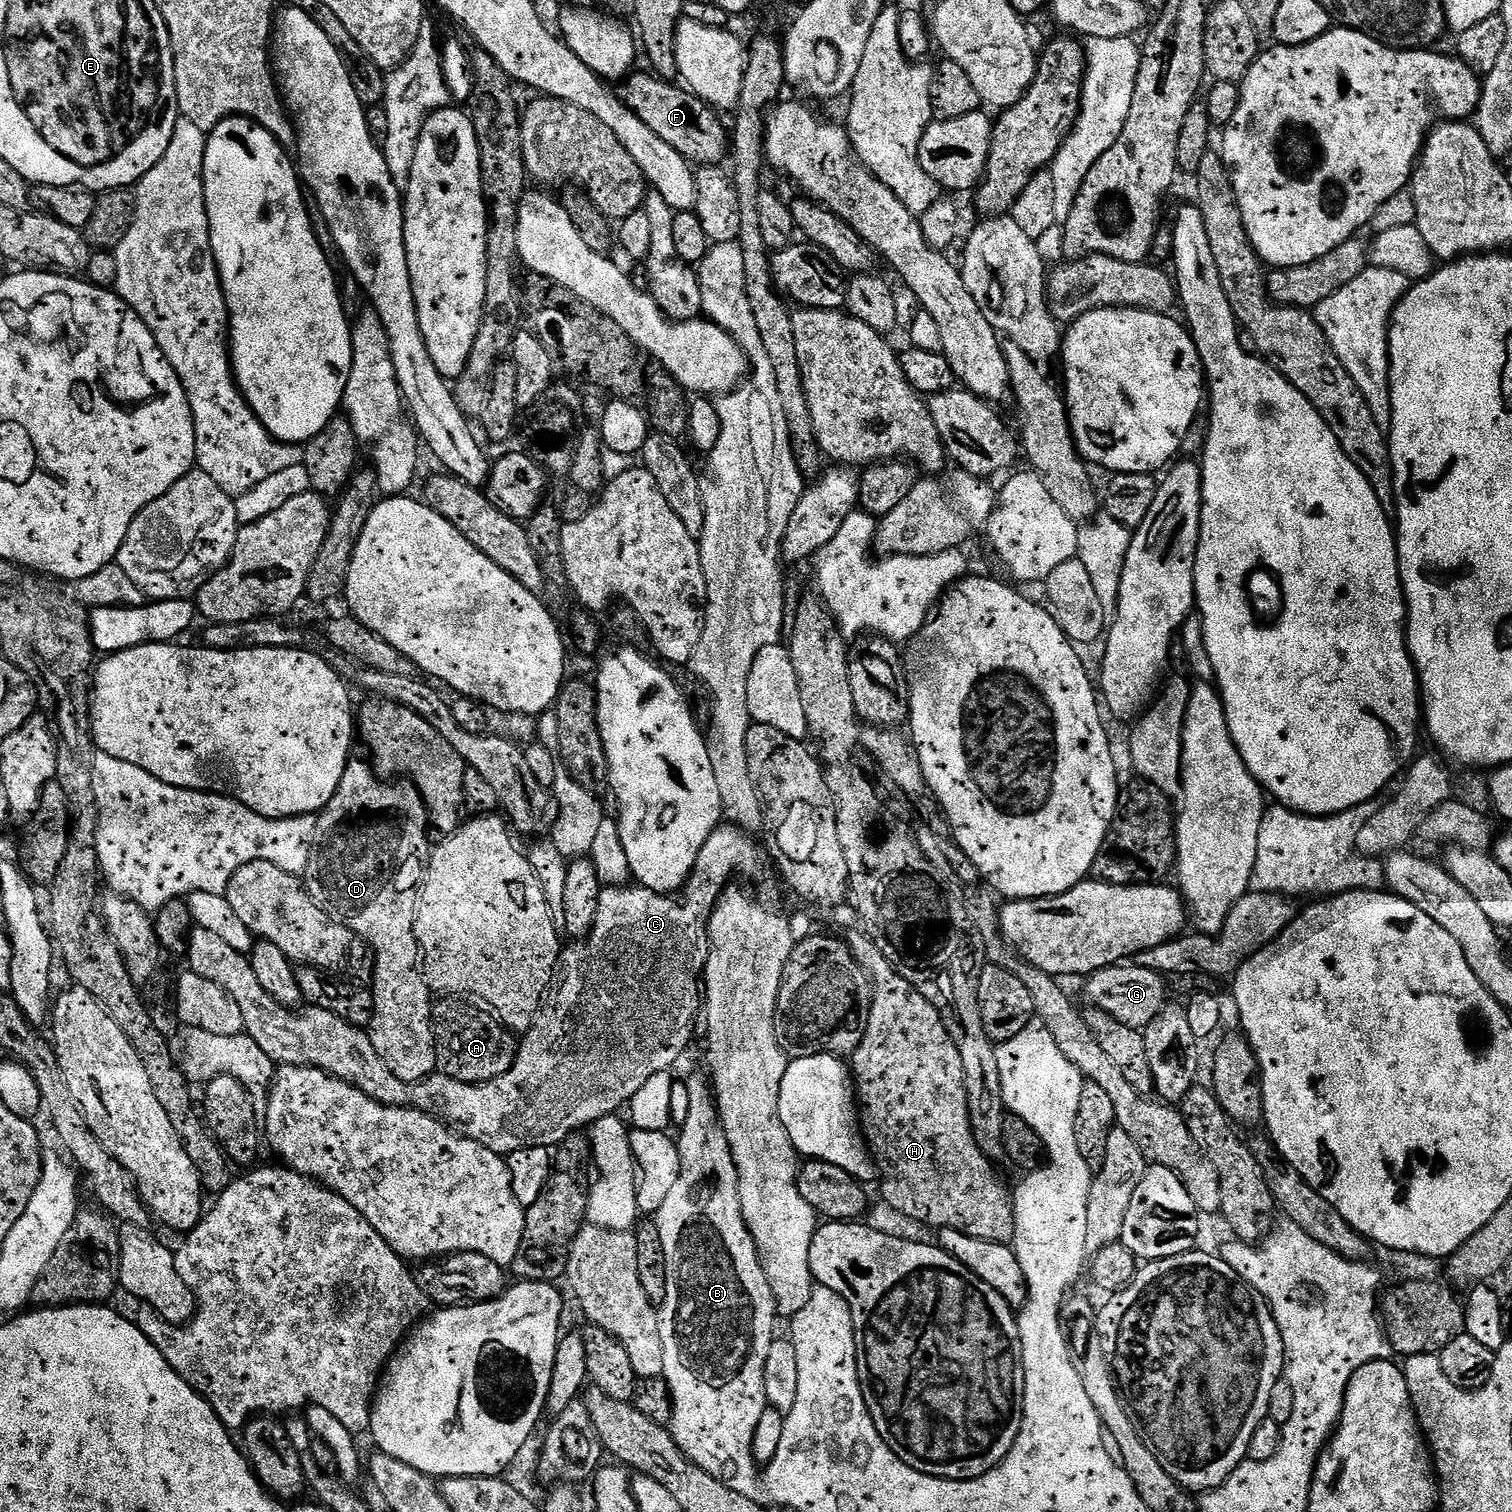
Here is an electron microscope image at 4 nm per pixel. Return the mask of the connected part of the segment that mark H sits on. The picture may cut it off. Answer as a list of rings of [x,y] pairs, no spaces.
[[[849,931],[846,943],[852,957],[864,965],[872,981],[868,1025],[862,1034],[862,1042],[850,1057],[850,1072],[854,1077],[854,1096],[858,1101],[858,1124],[871,1159],[876,1162],[880,1192],[885,1202],[894,1211],[913,1216],[918,1223],[929,1224],[933,1230],[949,1228],[970,1234],[970,1238],[998,1242],[1001,1246],[1011,1245],[1016,1238],[1012,1209],[1014,1196],[996,1173],[997,1165],[982,1154],[978,1142],[974,1142],[962,1057],[958,1055],[958,1046],[954,1046],[954,1038],[950,1038],[939,1010],[922,998],[920,991],[906,982],[902,974],[896,972],[893,964],[863,931]]]

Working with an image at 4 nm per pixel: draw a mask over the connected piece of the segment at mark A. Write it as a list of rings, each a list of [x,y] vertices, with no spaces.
[[[440,998],[432,1005],[432,1033],[436,1039],[436,1062],[439,1071],[463,1084],[485,1084],[496,1076],[506,1074],[516,1057],[517,1037],[483,1007],[471,1008],[470,1005],[459,1004],[456,1000],[459,999]]]

